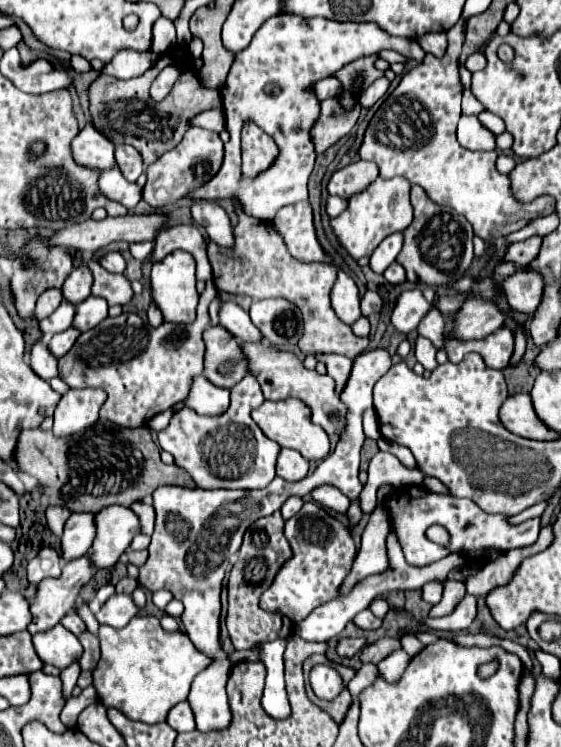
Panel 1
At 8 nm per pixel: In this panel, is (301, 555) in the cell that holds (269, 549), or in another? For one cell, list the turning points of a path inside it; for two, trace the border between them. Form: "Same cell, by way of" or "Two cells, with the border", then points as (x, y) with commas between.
Two cells, with the border (285, 522), (284, 533), (292, 548), (292, 558), (285, 565), (282, 565), (272, 584), (262, 593), (259, 603)

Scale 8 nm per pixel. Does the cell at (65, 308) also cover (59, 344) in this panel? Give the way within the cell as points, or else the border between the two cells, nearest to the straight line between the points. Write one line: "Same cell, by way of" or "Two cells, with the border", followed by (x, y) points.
Two cells, with the border (46, 340), (72, 327)

